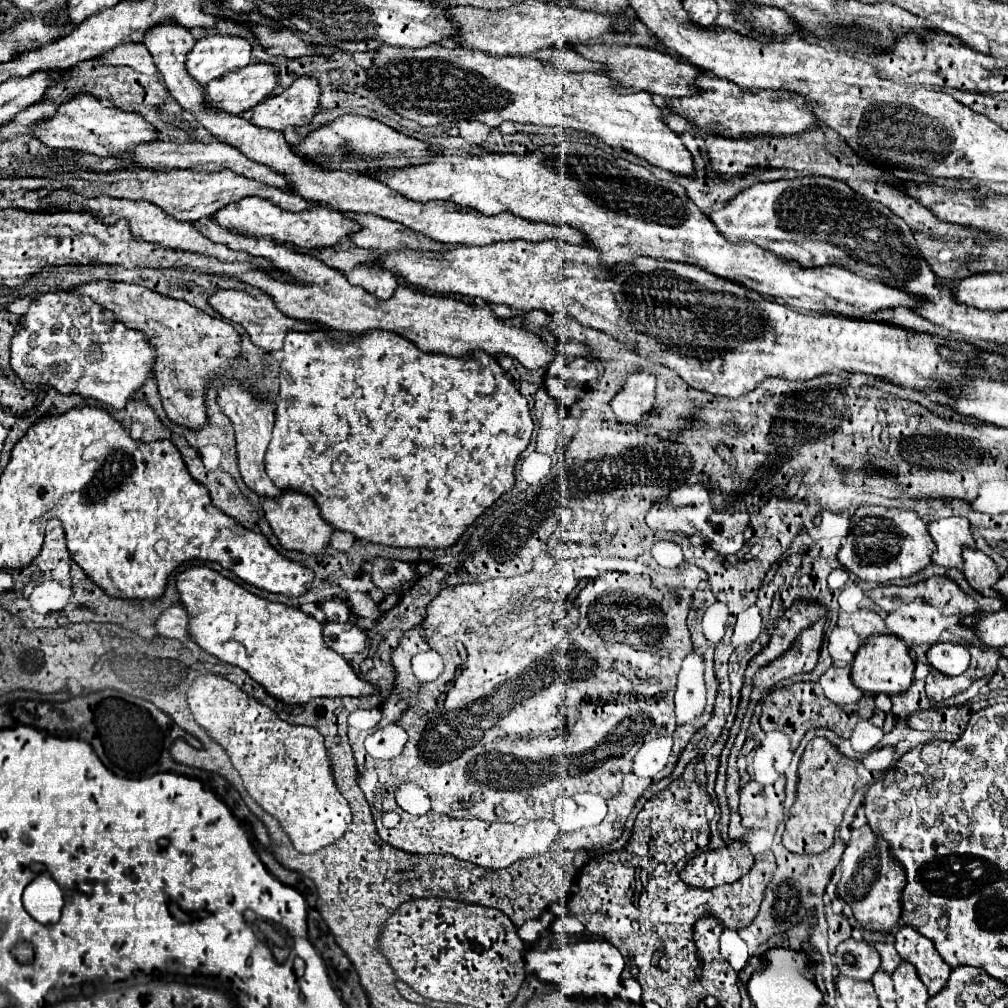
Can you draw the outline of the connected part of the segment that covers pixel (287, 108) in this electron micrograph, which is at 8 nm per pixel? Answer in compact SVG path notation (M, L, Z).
M303 76L295 80L283 94L259 102L253 108L251 124L277 132L283 132L287 126L305 126L317 112L319 92L319 82Z

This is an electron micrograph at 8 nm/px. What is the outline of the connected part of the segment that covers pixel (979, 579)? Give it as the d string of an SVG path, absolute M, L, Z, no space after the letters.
M965 548L963 550L963 568L961 568L965 580L983 596L991 596L991 598L999 598L999 594L993 590L993 584L999 578L997 566L995 562L979 552L979 550L971 550Z

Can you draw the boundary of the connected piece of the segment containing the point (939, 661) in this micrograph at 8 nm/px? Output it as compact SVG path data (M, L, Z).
M939 642L927 650L927 658L933 668L945 676L959 676L969 666L969 650L957 642Z

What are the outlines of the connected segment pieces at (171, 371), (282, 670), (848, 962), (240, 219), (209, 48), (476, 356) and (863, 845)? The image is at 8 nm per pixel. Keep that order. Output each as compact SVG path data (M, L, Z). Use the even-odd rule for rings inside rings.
M91 282L79 286L73 292L91 296L91 300L99 302L105 310L111 310L117 320L123 320L127 328L139 330L147 336L147 340L151 340L151 348L155 348L153 374L159 384L167 416L175 424L187 428L205 426L205 388L209 378L223 374L241 350L241 336L235 332L235 328L225 320L207 316L203 310L193 308L183 300L173 300L135 284Z
M189 566L175 578L181 606L189 616L189 634L195 644L199 644L207 654L219 658L225 664L245 670L257 684L261 684L273 698L285 704L305 704L313 698L337 698L337 696L369 696L373 686L359 680L353 668L343 656L329 650L323 642L323 626L313 618L303 614L295 606L269 602L259 598L233 580L221 576L209 566Z
M849 938L837 946L835 964L845 976L853 976L857 980L871 980L881 964L881 958L871 944Z
M243 198L241 202L229 204L223 210L213 214L215 220L239 234L247 234L247 236L271 236L277 242L285 244L291 242L299 248L331 248L335 244L341 242L341 238L347 238L353 232L359 232L359 224L355 224L355 220L347 218L345 214L331 210L331 208L323 208L323 206L315 206L315 208L307 208L303 212L287 212L281 210L277 204L273 204L271 200L265 198ZM257 210L257 214L253 214Z
M205 36L199 38L193 50L185 58L185 68L197 84L205 86L207 82L235 72L251 62L251 44L245 38L237 36Z
M289 330L285 334L279 360L281 360L279 404L275 410L273 438L265 452L265 472L279 490L291 488L311 496L319 506L321 518L333 528L351 532L355 538L373 544L385 544L397 548L429 548L429 550L449 548L459 540L459 536L467 530L467 526L471 526L501 494L513 488L515 462L531 440L533 420L527 400L505 376L495 356L487 356L481 350L475 350L473 354L467 354L463 358L421 352L413 342L393 332L367 332L361 338L347 340L345 334L339 332L327 334L321 330L308 332Z
M865 824L863 828L851 830L851 840L841 858L841 880L837 894L853 908L855 920L867 930L891 932L901 918L901 892L905 888L905 872L901 864L891 856L889 844L875 836Z

